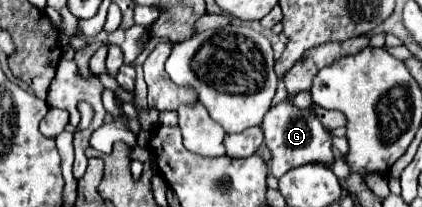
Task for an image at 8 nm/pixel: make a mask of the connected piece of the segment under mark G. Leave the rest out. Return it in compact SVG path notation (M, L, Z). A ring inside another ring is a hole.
M291 99L273 105L263 117L261 129L265 135L265 145L271 151L271 175L275 175L277 179L285 175L289 169L299 167L303 163L325 163L325 165L333 163L331 153L333 135L309 109L295 107Z

